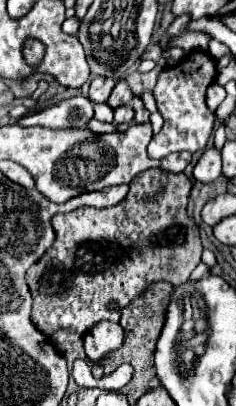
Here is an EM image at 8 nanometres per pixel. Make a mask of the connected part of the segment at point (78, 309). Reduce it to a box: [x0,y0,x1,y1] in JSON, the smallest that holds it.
[26,167,202,335]

